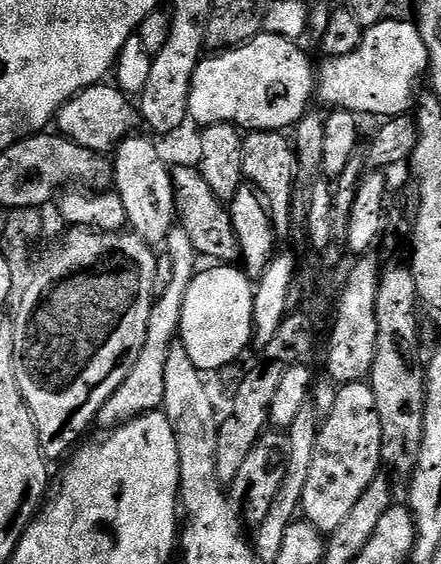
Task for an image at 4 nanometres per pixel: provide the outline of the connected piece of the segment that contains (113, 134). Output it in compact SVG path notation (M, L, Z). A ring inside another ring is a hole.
M102 81L95 87L83 89L71 101L63 104L55 116L55 127L66 139L75 141L92 151L109 153L121 140L131 136L139 127L139 111L131 104L130 96L124 95L115 85L108 87Z

